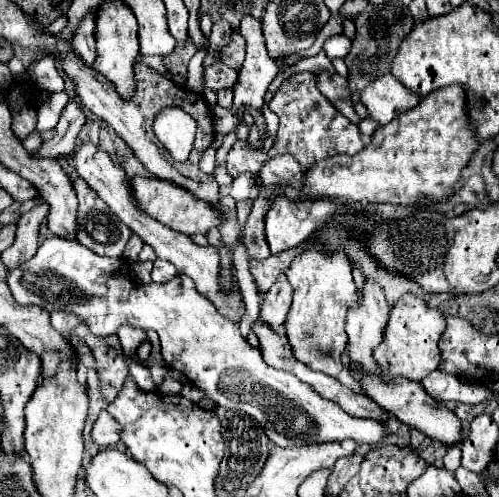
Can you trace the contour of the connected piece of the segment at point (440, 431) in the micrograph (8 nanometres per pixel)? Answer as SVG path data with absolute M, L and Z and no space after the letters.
M366 375L362 379L362 389L364 393L376 401L380 407L384 407L388 413L392 413L394 417L398 417L402 423L410 425L412 429L418 429L422 431L426 437L430 439L436 439L444 445L456 445L460 441L464 441L464 435L462 435L462 421L444 405L440 405L440 401L434 401L424 389L420 383L414 383L414 381L406 381L402 377L398 377L396 381L392 383L384 383L378 375Z

